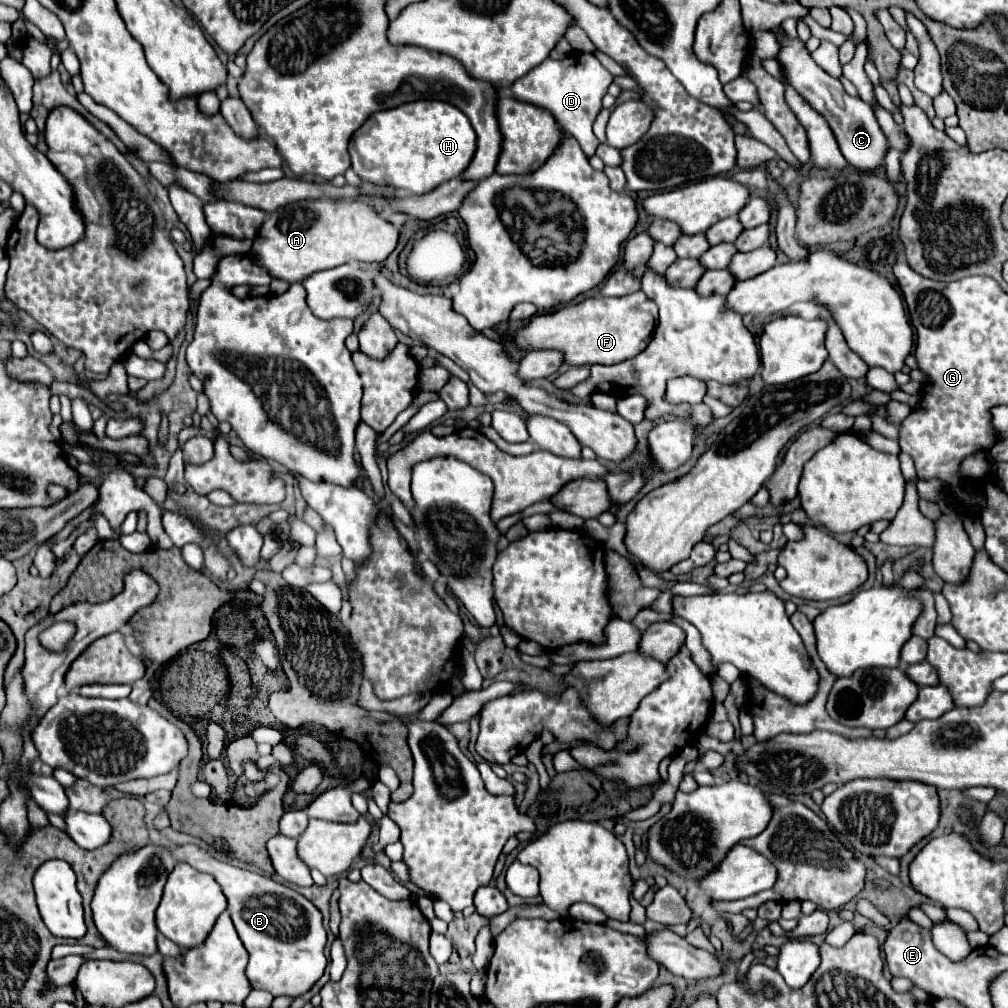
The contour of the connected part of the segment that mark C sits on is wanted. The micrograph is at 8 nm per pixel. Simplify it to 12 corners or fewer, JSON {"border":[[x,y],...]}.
{"border":[[773,30],[777,62],[831,126],[845,160],[875,170],[887,136],[873,110],[815,64],[805,42]]}

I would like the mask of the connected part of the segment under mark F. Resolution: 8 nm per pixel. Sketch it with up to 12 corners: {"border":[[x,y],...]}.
{"border":[[641,290],[535,316],[519,348],[573,366],[619,364],[657,326]]}

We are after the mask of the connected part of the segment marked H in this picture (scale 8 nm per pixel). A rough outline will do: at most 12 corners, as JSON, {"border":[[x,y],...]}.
{"border":[[417,100],[373,114],[349,154],[363,182],[423,194],[461,176],[475,130]]}

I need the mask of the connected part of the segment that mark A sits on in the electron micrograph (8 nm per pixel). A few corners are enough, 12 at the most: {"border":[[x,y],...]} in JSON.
{"border":[[355,200],[269,214],[253,258],[301,282],[349,260],[383,262],[399,228]]}

